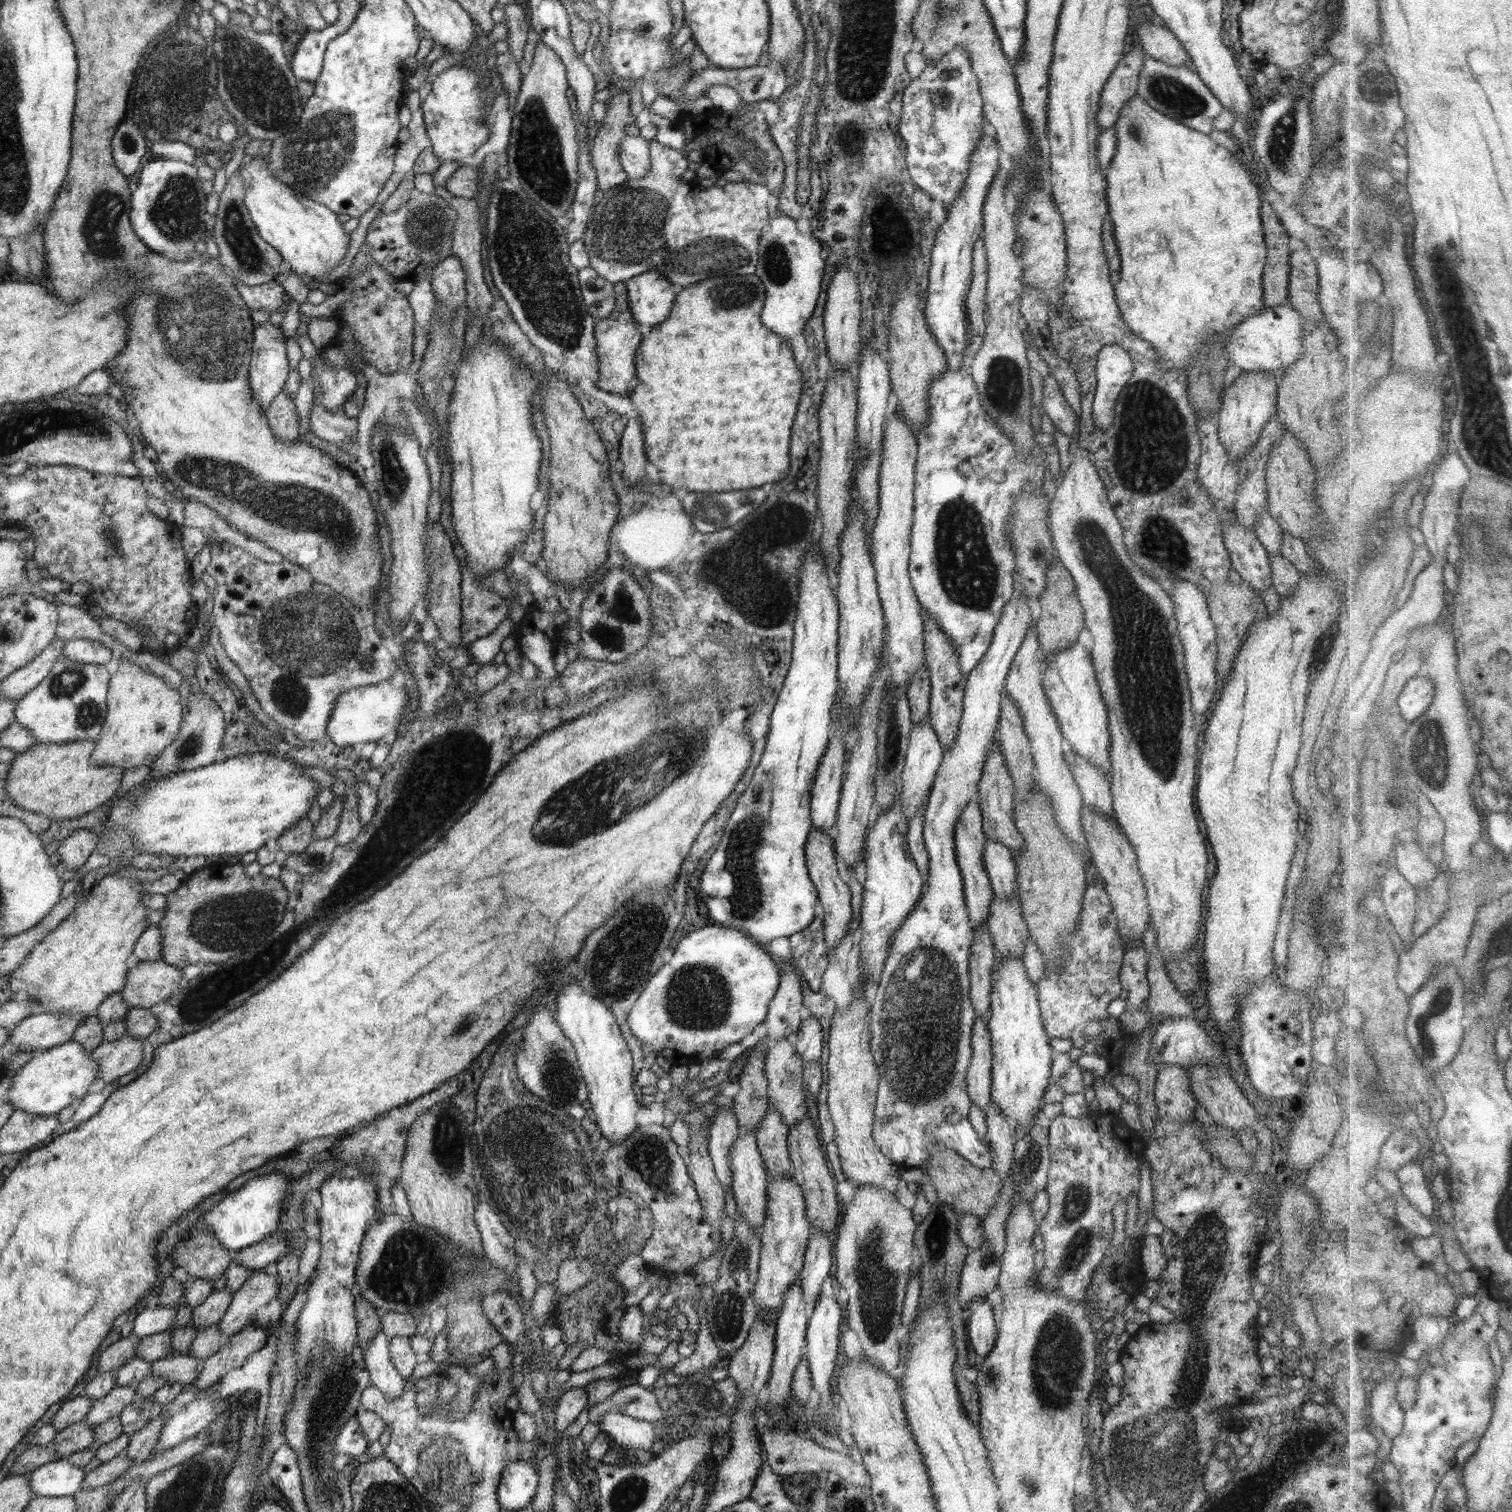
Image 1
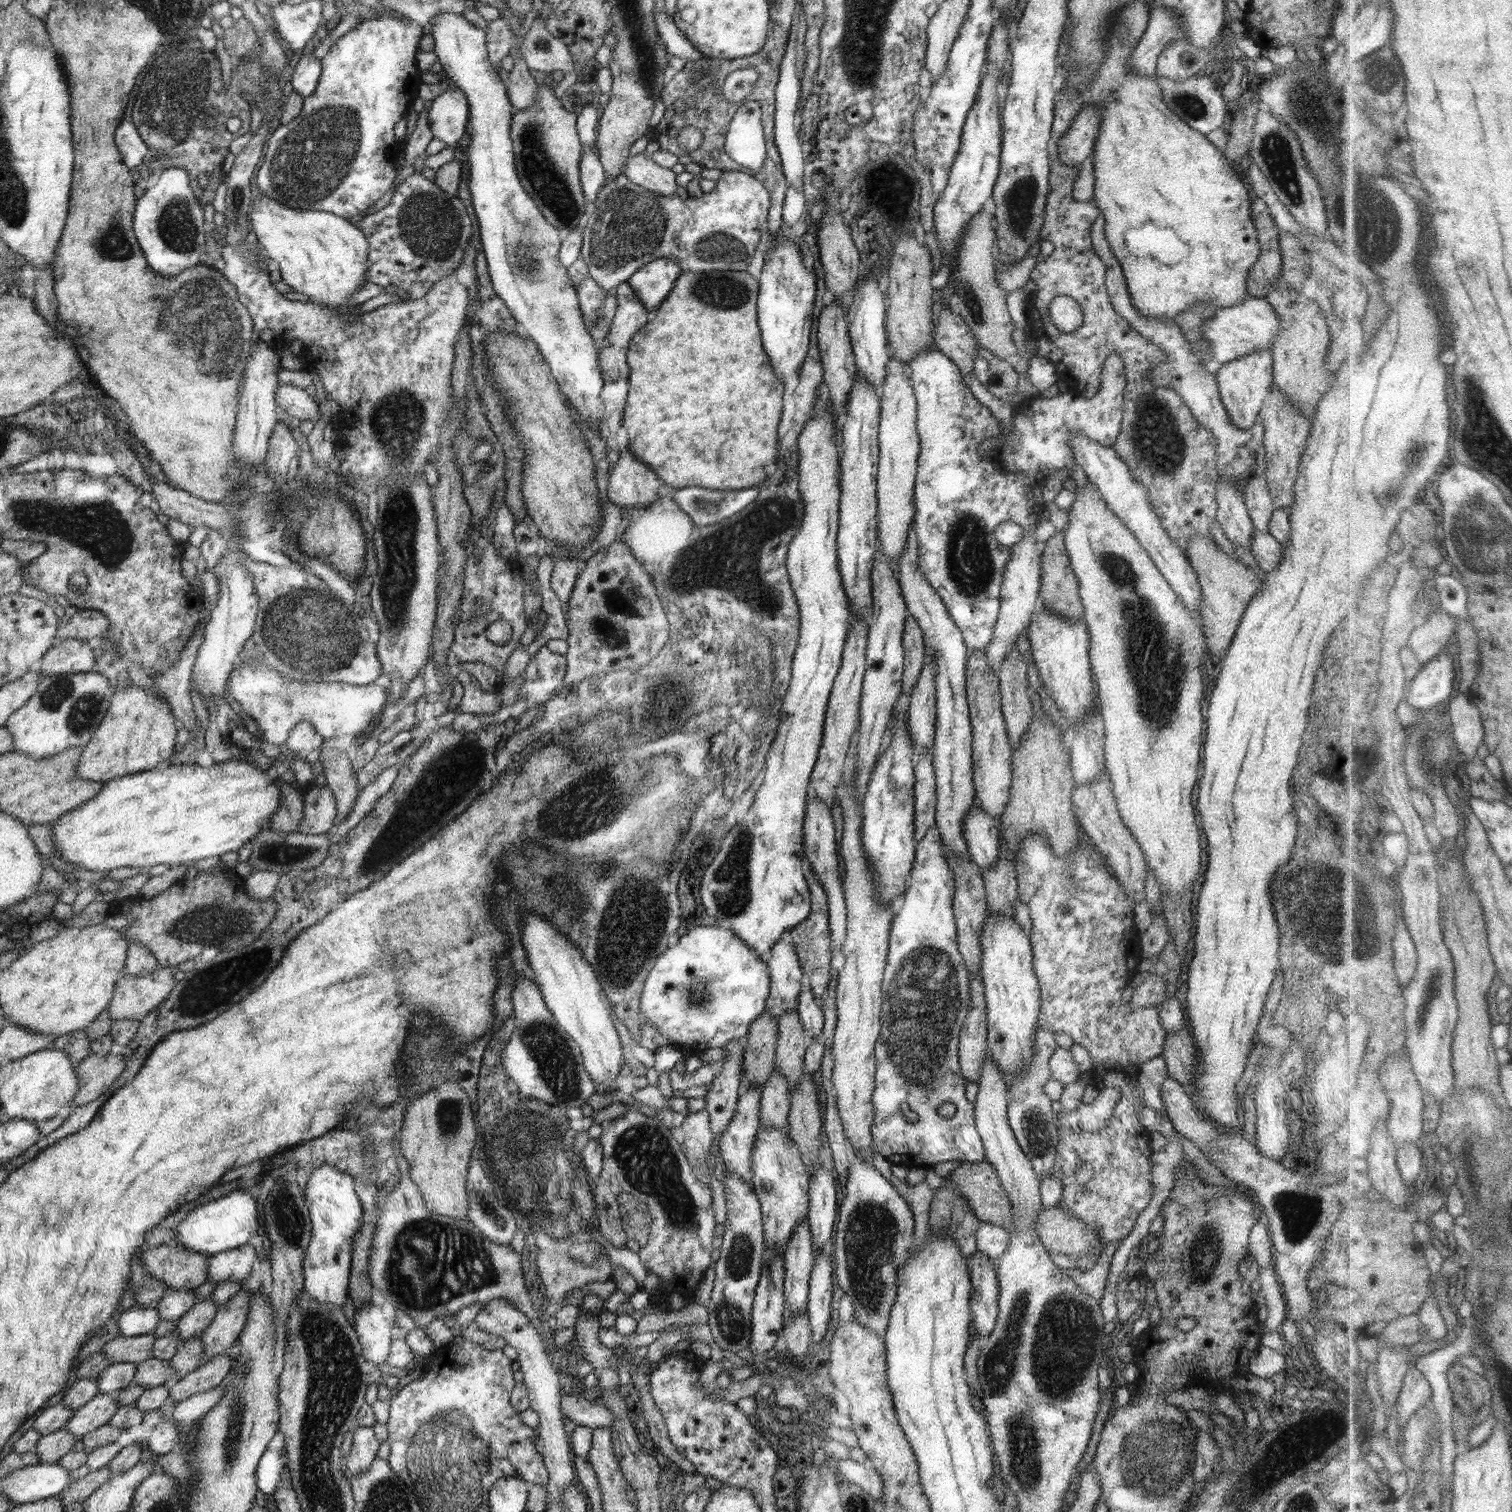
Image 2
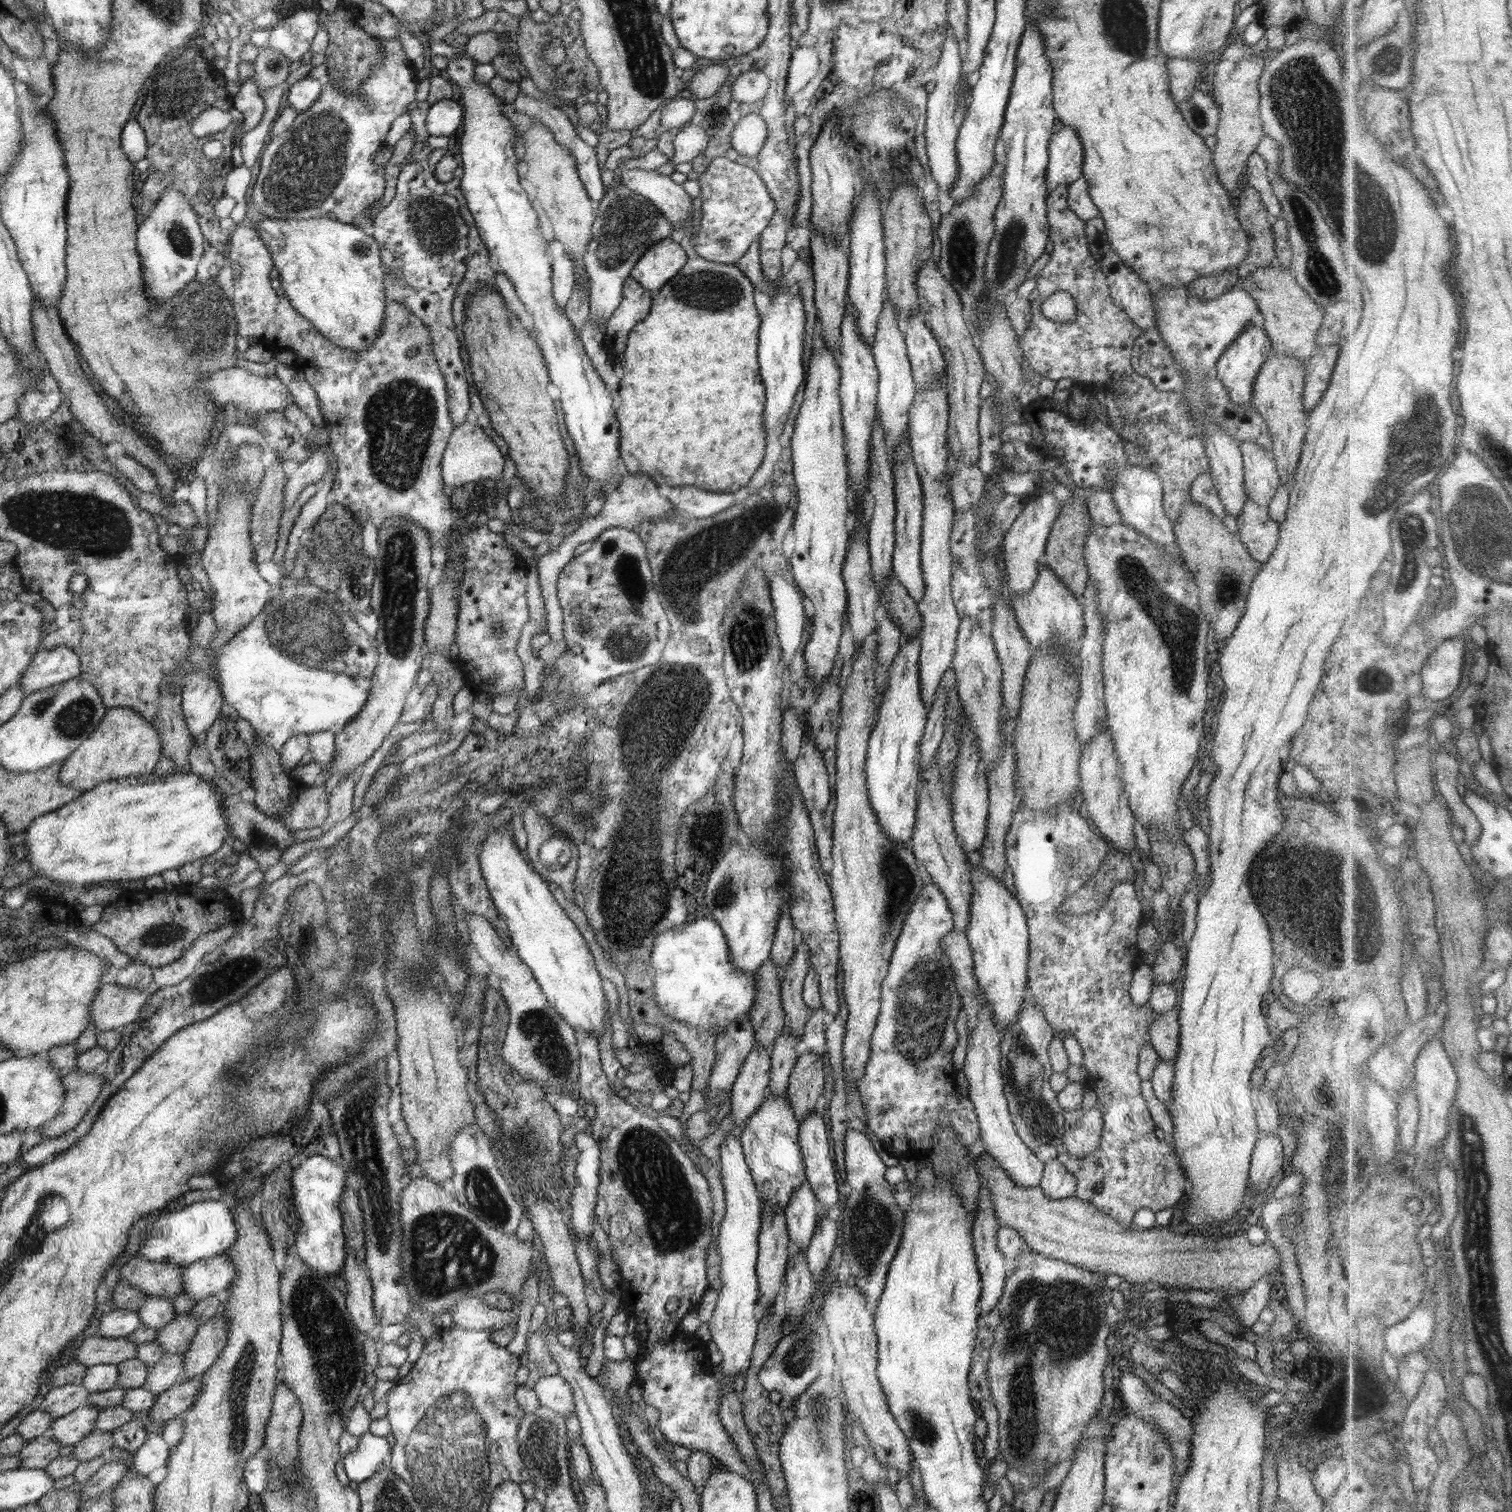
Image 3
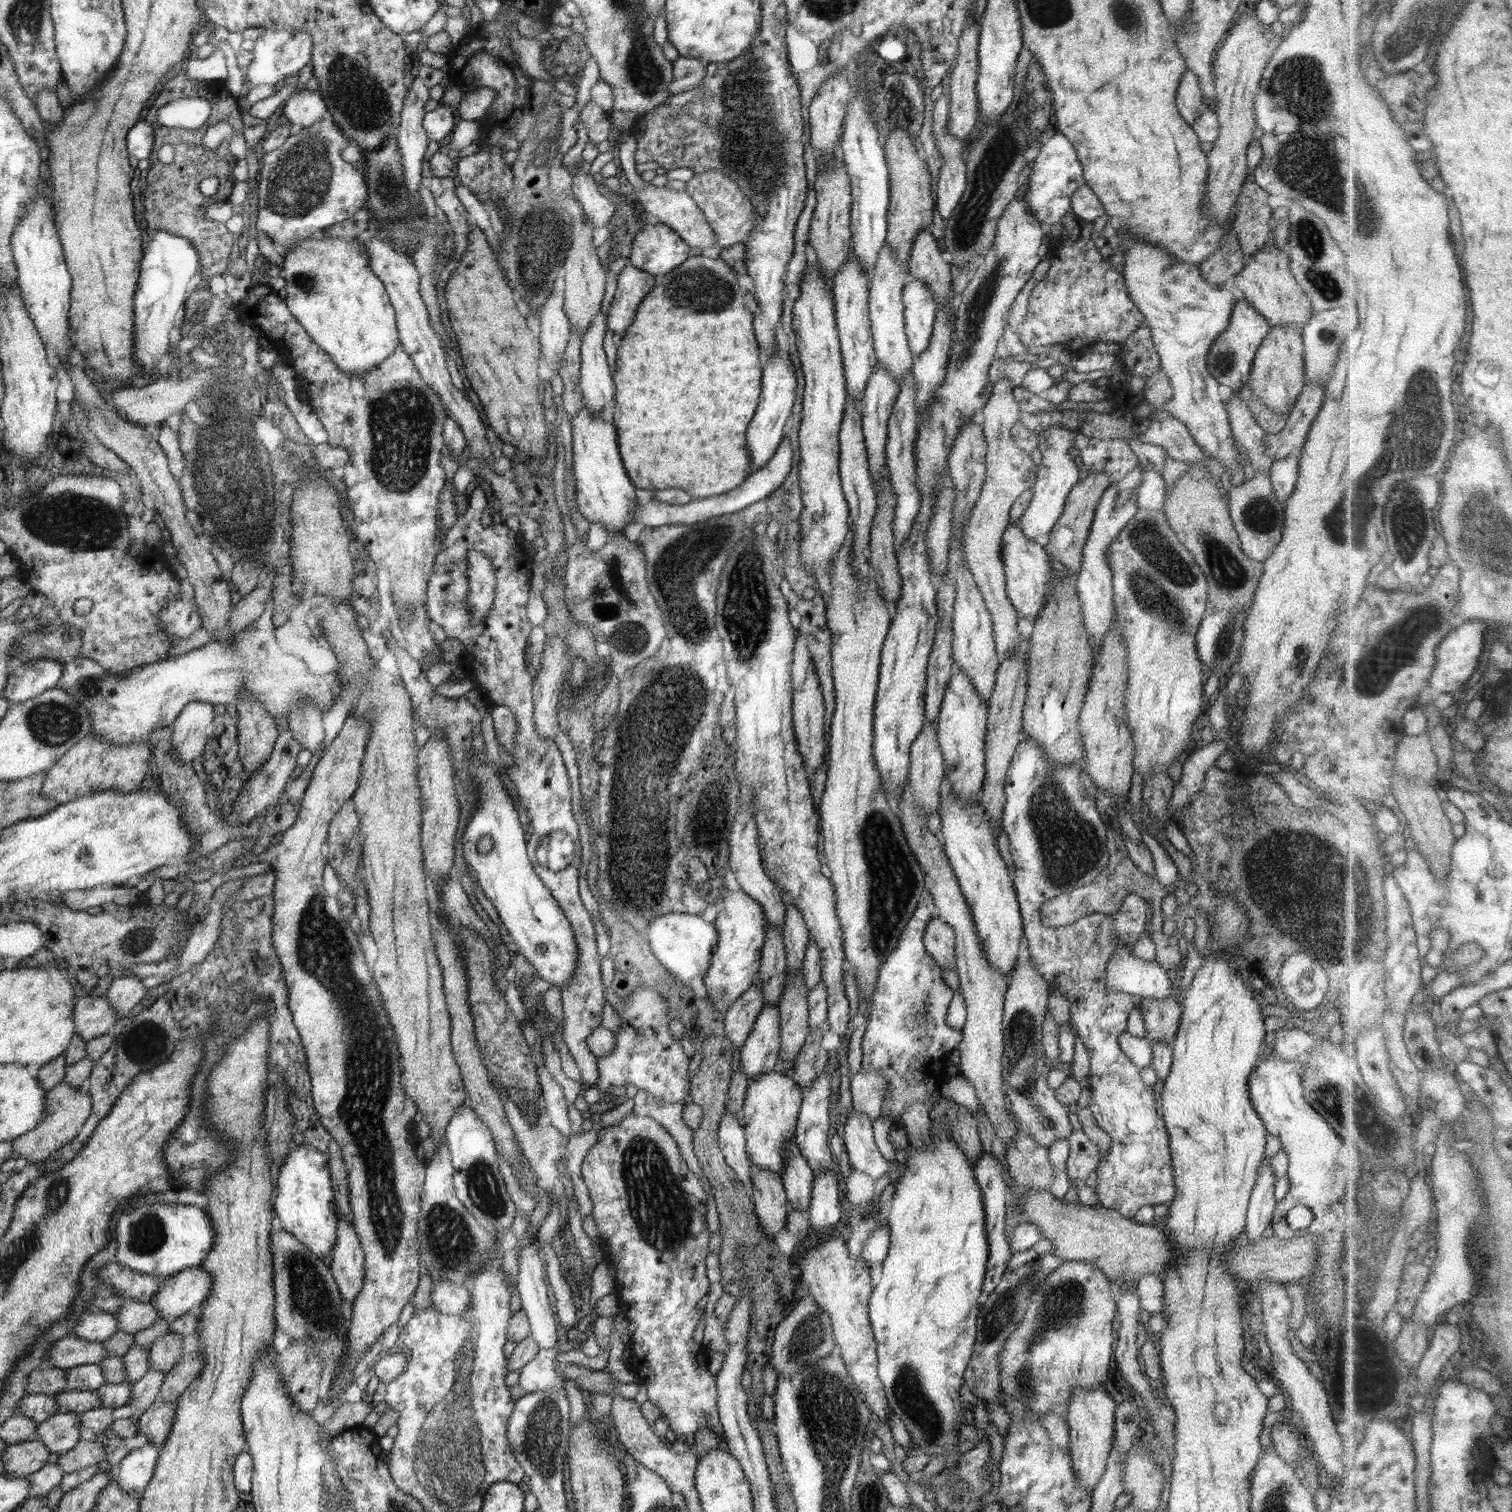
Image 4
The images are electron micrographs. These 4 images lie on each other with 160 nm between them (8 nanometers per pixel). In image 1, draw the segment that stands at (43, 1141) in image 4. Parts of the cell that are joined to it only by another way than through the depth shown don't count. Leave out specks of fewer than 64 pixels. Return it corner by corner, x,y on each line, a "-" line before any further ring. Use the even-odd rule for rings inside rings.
125,1033
117,1040
104,1040
92,1054
100,1064
100,1074
96,1079
110,1084
132,1073
145,1061
145,1040

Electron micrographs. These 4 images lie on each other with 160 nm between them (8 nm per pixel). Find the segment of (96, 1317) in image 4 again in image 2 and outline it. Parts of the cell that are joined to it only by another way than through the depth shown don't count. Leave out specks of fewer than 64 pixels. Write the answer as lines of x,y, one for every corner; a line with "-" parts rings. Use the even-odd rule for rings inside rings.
138,1306
128,1309
117,1317
120,1335
125,1337
152,1335
154,1327
160,1321
158,1311
155,1308

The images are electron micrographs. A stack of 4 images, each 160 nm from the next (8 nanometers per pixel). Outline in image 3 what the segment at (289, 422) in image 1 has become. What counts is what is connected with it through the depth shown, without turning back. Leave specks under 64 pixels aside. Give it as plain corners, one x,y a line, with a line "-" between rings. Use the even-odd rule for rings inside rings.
278,455
268,468
255,496
252,514
254,520
251,520
249,527
256,564
269,562
276,552
278,524
282,518
282,496
287,483
282,468
283,461

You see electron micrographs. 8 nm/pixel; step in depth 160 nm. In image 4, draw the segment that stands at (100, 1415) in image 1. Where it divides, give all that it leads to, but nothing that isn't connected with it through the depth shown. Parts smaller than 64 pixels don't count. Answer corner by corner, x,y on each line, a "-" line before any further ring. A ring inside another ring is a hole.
58,1413
38,1424
35,1439
46,1444
51,1453
60,1456
76,1446
81,1430
81,1414

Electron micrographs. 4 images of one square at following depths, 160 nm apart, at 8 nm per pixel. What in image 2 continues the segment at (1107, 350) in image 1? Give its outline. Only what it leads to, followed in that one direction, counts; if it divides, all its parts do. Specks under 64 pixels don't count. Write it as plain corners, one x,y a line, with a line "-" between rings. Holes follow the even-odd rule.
932,347
931,349
923,350
917,354
917,357
913,358
913,361
909,362
908,375
913,386
914,394
917,400
917,424
916,428
920,440
920,455
917,461
917,475
915,478
914,486
914,505
915,505
915,518
914,518
914,530
918,539
918,568
920,568
920,574
926,577
926,580
932,585
932,588
942,597
942,602
945,602
946,608
949,610
952,620
958,625
958,628
962,631
963,639
965,640
966,646
969,648
970,653
975,650
985,649
990,640
993,638
996,621
998,620
1000,610
1000,593
1001,593
1001,582
1004,577
1004,570
1006,570
1006,564
1010,562
1009,556
1011,555
1010,546
1002,546
994,538
994,529
1001,522
1012,521
1019,524
1025,533
1028,531
1034,531
1039,519
1040,513
1045,506
1045,501
1042,494
1042,484
1046,480
1046,476
1050,471
1060,471
1060,469
1068,469
1068,477
1074,475
1074,467
1079,466
1074,462
1074,454
1072,454
1072,448
1070,448
1070,439
1074,435
1086,435
1086,438
1097,441
1098,444
1106,447
1114,447
1118,434
1121,430
1121,420
1123,417
1123,392
1126,386
1127,376
1125,375
1125,368
1122,359
1116,352
1111,352
1104,363
1104,371
1101,374
1100,388
1096,393
1096,396
1090,398
1084,398
1080,395
1075,395
1068,390
1066,393
1059,393
1052,398
1036,398
1028,402
1028,408
1018,410
1018,414
1014,416
1012,423
1011,436
1004,435
1002,424
990,413
990,409
983,406
979,401
976,400
972,391
968,385
961,380
961,370
952,362
945,354
942,354
938,349
-
1001,436
1001,441
998,445
993,447
990,452
980,456
978,454
979,446
985,440
992,440
994,437

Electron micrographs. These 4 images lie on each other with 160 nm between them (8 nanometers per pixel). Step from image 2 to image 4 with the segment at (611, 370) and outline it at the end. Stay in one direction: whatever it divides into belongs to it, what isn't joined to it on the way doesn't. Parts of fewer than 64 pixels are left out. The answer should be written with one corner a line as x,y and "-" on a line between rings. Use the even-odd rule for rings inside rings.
632,264
617,274
617,289
607,313
607,327
621,335
629,329
642,299
660,279

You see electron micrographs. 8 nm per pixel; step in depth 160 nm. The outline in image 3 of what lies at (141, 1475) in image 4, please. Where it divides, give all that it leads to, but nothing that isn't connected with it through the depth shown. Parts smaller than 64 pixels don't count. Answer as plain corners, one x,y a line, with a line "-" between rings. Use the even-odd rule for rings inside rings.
150,1435
150,1439
134,1454
132,1460
132,1475
147,1477
167,1462
166,1445
161,1435

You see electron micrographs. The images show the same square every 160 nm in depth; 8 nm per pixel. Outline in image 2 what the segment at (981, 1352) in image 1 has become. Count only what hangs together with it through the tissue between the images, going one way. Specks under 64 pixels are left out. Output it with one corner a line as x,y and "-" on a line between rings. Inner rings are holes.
977,1250
969,1256
967,1269
972,1283
971,1321
978,1333
987,1337
995,1327
999,1311
999,1280
995,1261

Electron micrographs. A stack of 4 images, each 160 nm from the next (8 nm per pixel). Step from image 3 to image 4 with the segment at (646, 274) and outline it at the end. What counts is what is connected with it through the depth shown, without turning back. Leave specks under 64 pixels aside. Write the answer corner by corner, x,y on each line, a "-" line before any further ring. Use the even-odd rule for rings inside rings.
649,219
631,241
630,264
661,279
690,256
690,246
658,220

